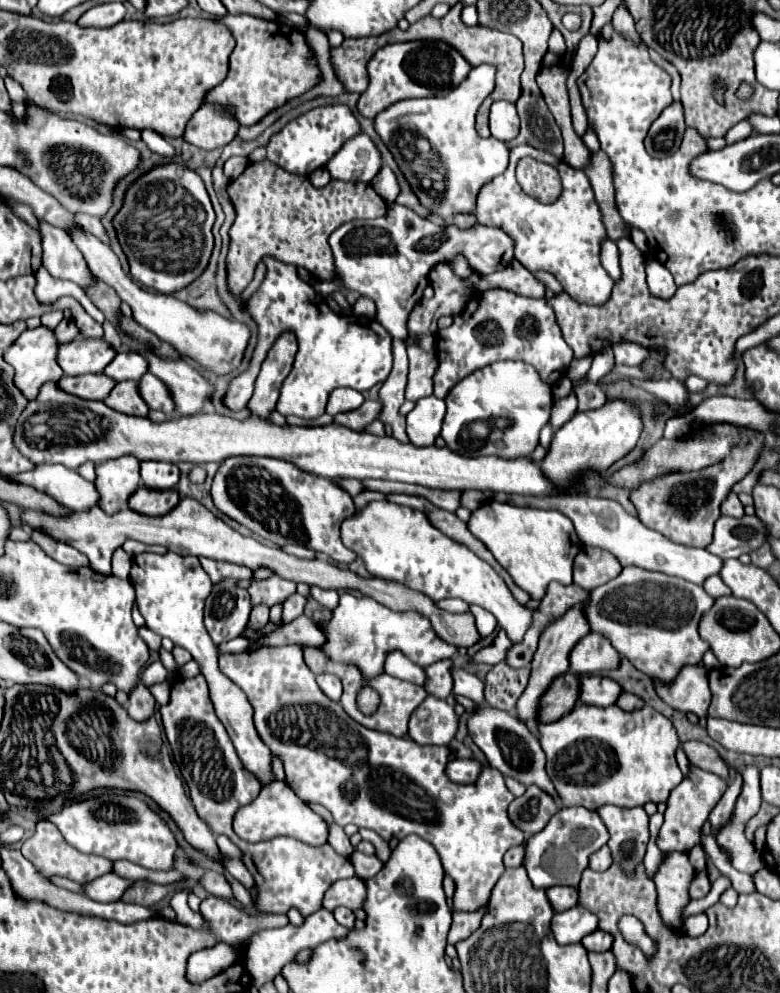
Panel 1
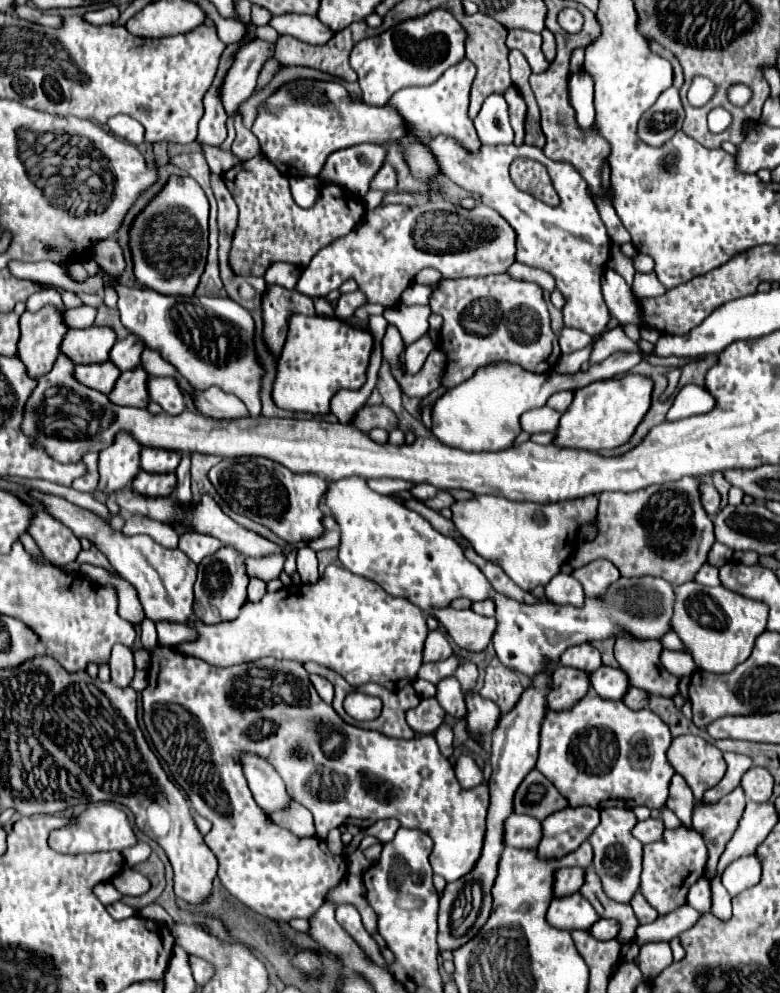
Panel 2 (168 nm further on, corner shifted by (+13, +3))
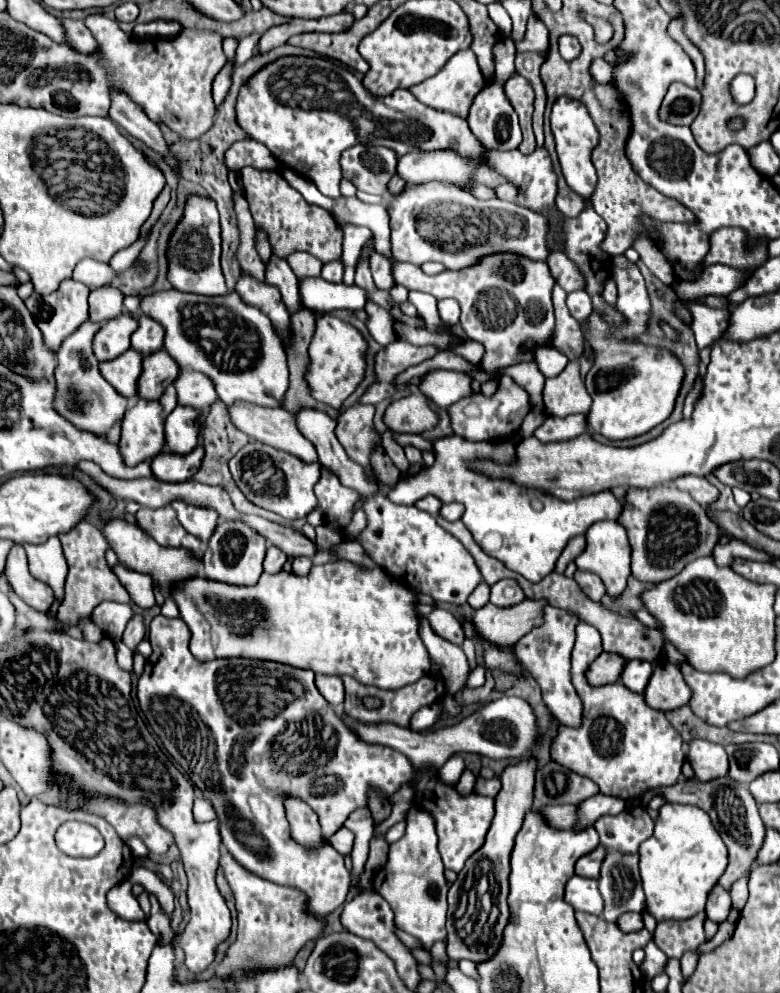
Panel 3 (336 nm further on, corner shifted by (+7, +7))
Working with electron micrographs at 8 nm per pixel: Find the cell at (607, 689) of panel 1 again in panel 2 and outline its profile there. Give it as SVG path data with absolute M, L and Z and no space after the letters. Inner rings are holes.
M600 666L596 672L590 674L590 682L592 688L606 700L622 700L622 696L630 688L626 672L612 666Z

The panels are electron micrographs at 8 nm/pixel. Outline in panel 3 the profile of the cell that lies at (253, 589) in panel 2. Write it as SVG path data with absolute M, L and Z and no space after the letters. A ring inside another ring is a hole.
M270 546L268 552L266 552L266 558L264 558L264 572L268 572L268 574L280 572L286 560L288 560L288 558L286 558L278 548L272 548L272 546Z

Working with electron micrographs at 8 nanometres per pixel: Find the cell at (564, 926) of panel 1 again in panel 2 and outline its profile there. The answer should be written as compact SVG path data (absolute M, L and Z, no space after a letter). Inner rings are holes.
M580 892L554 898L548 908L546 918L552 926L562 928L562 930L574 930L574 928L588 930L594 922L600 920L598 912Z

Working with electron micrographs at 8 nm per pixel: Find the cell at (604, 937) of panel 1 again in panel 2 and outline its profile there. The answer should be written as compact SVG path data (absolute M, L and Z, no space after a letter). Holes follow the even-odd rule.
M598 920L592 928L590 928L592 936L598 938L598 940L612 940L618 936L620 928L618 928L618 922L614 920Z

